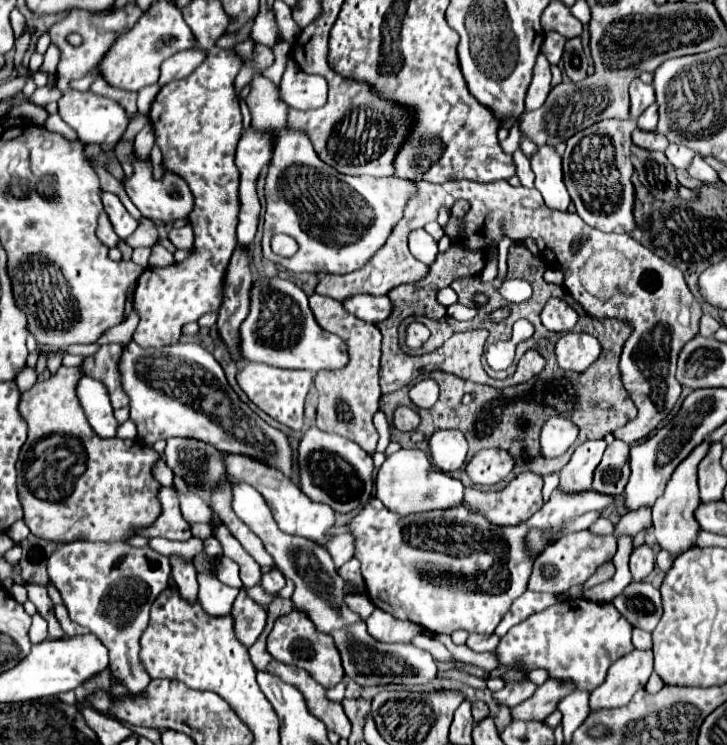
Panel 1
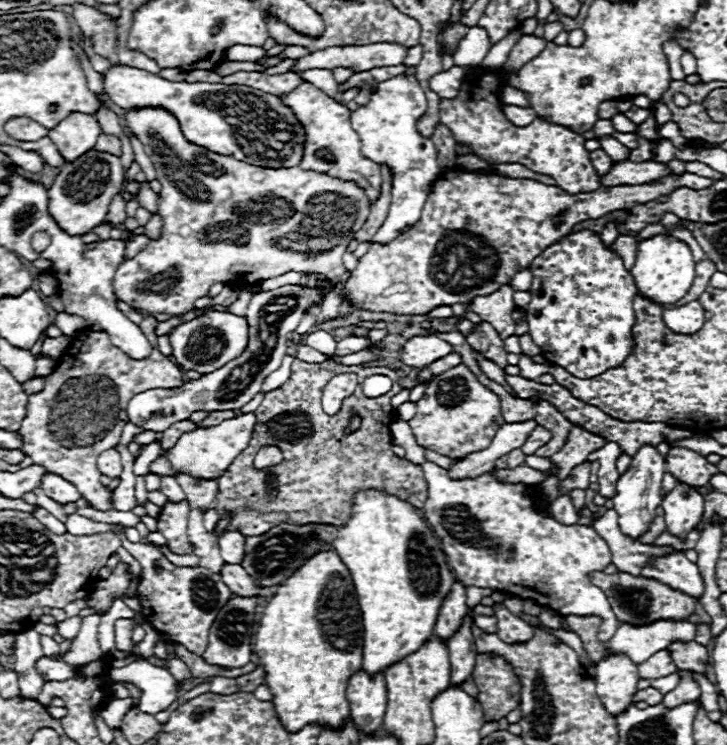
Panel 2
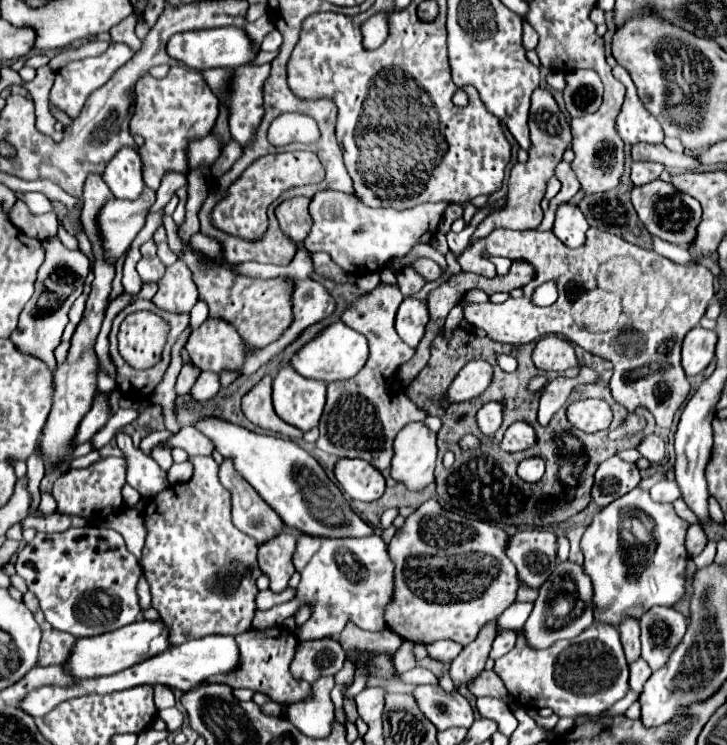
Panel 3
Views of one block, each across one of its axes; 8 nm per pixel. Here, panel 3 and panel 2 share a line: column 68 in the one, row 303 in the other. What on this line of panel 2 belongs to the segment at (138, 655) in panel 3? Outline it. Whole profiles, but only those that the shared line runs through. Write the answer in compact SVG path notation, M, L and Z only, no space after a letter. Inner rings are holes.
M652 236L638 244L636 262L632 266L634 284L638 288L638 294L648 296L648 300L656 300L656 304L668 306L678 302L692 286L694 280L694 258L690 254L690 248L686 242L674 238L674 236Z

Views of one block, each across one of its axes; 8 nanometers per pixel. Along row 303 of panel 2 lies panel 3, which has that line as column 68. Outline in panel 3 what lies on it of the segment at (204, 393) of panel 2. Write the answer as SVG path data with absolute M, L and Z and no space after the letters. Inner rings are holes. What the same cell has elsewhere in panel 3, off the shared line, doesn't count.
M58 236L42 240L42 246L46 250L46 260L44 260L42 268L38 270L36 292L34 292L32 300L24 306L20 320L18 320L18 328L10 334L10 340L22 354L40 358L50 368L50 372L54 372L54 368L56 368L54 350L60 344L60 336L68 324L70 306L82 294L82 286L84 286L84 280L88 274L90 260L82 250L64 248L62 242L58 240Z

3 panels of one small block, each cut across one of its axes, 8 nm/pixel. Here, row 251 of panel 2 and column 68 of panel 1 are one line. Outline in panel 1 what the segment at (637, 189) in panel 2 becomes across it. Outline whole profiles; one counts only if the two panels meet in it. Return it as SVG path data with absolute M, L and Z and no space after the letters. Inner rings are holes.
M60 366L58 374L36 382L30 392L20 398L20 416L28 424L28 438L20 450L16 464L18 470L18 498L24 510L24 522L30 532L44 540L68 544L72 540L104 540L104 542L128 542L138 530L156 522L162 512L158 492L162 484L154 478L154 464L160 454L140 444L138 440L104 440L88 424L74 384L82 378L80 368Z

